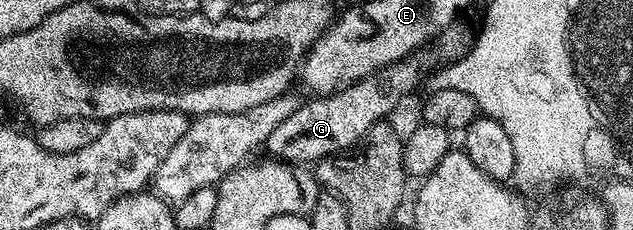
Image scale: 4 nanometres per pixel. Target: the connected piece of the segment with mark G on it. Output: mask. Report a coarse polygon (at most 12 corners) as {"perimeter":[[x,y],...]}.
{"perimeter":[[452,25],[334,95],[311,97],[266,154],[311,165],[354,147],[473,35]]}

